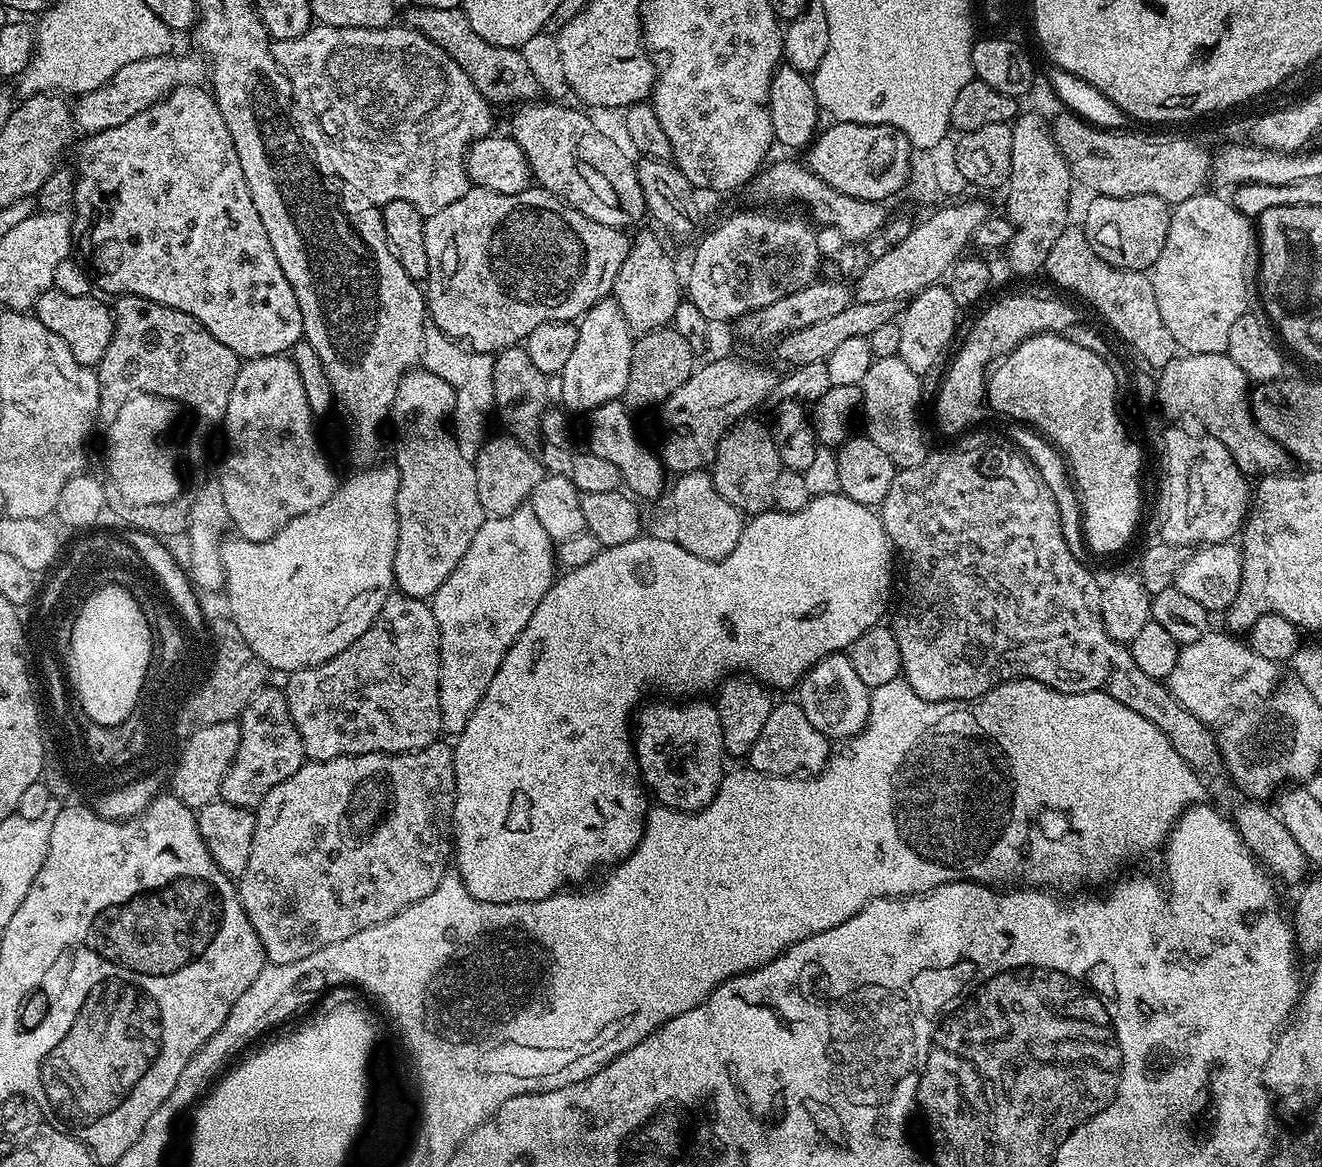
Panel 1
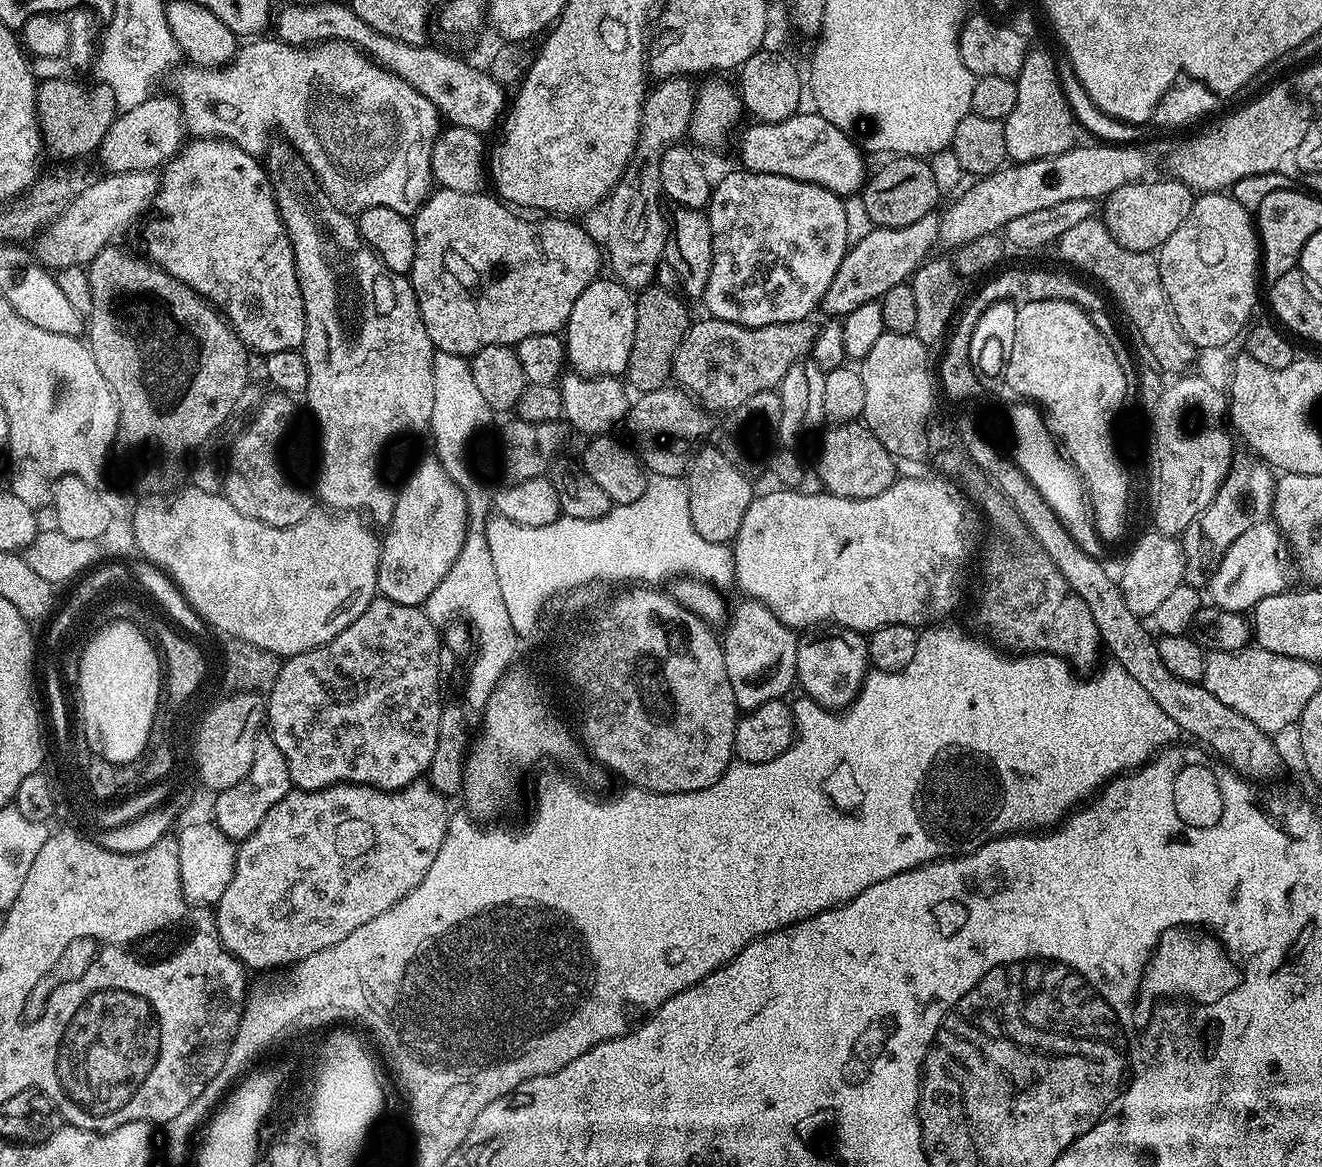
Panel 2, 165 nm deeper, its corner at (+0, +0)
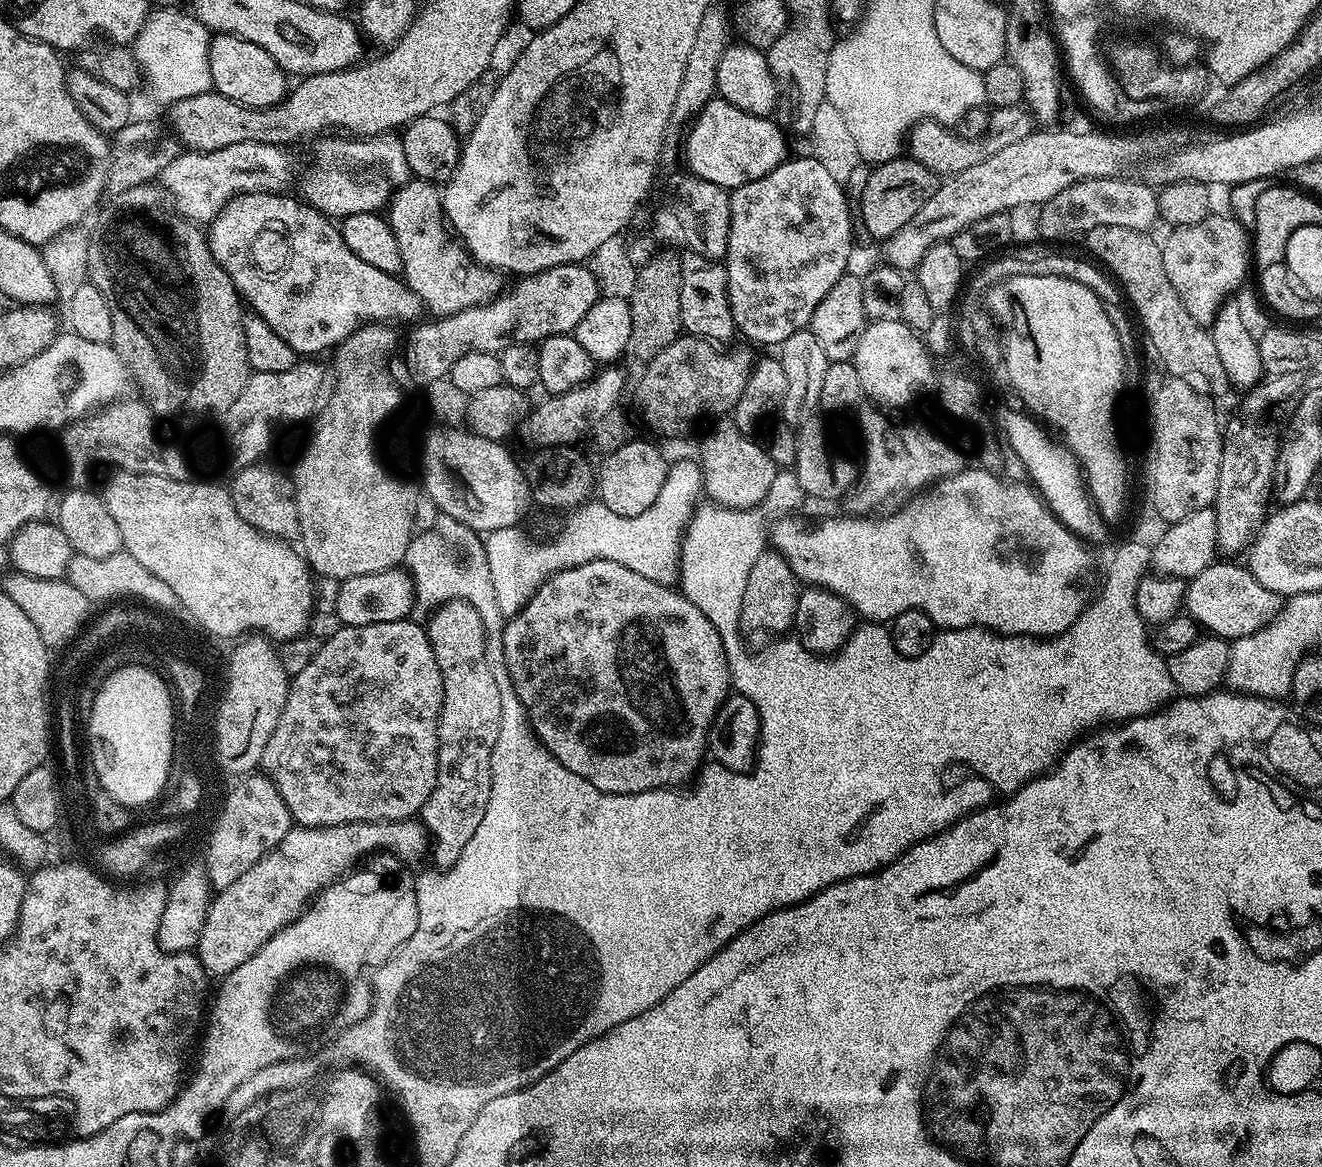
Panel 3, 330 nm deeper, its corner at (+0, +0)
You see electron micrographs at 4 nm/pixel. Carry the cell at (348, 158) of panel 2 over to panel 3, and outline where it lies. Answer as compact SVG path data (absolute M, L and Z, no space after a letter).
M324 134L312 146L312 160L316 165L304 181L299 181L299 195L329 218L383 209L390 193L410 179L399 135L353 138L347 134Z

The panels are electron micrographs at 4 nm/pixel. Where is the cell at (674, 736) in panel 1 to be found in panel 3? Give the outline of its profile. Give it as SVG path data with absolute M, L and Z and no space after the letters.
M594 560L580 566L574 566L573 568L566 568L561 572L556 572L549 577L548 580L545 580L544 584L533 593L532 597L526 603L524 603L524 607L505 623L503 633L502 646L504 647L504 665L510 674L510 682L518 694L522 706L526 710L528 720L532 724L533 730L536 731L536 737L543 742L546 746L546 750L550 750L550 754L554 754L554 758L558 758L558 762L562 762L562 766L566 766L566 770L574 770L574 774L586 778L586 782L590 782L594 786L598 786L598 790L609 792L610 794L638 794L639 792L649 792L655 788L680 786L683 785L680 784L683 780L690 779L689 781L691 781L693 777L697 775L698 769L701 767L700 759L705 759L706 756L708 731L714 722L714 714L718 710L718 706L722 706L722 702L730 695L730 677L728 674L726 654L722 646L722 638L718 634L718 630L714 630L714 626L710 626L710 618L706 618L706 614L702 614L702 610L698 610L698 606L694 606L694 602L687 600L683 592L666 584L650 582L650 578L642 578L642 574L634 574L634 570L629 570L626 566L622 566L618 562Z

